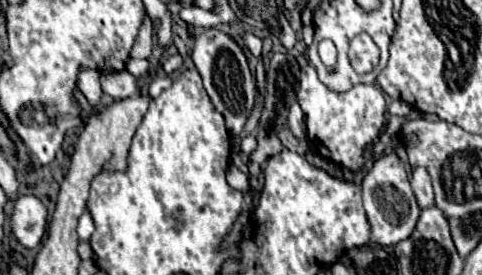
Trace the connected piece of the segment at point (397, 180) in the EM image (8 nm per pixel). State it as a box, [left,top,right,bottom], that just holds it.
[362,152,420,245]

